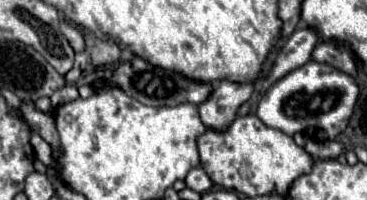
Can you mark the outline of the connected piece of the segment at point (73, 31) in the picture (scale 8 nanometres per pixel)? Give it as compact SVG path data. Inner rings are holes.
M61 21L61 33L63 33L63 35L65 35L65 39L71 43L71 47L73 47L73 51L75 51L75 53L81 53L81 51L85 51L83 33L81 33L77 27L69 25L67 21Z

